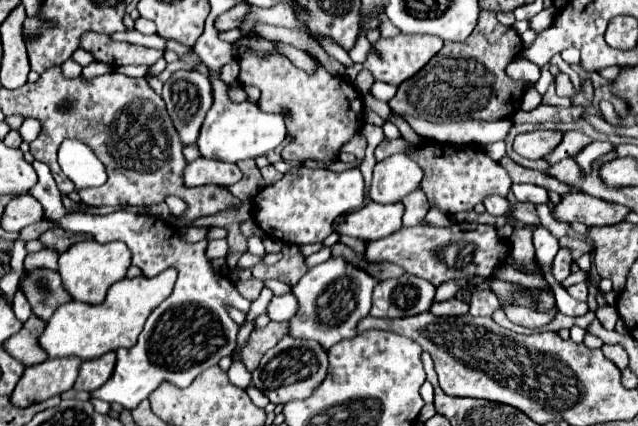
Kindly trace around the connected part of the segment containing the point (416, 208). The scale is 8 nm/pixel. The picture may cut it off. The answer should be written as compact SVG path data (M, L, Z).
M421 188L413 190L411 194L407 194L403 200L403 206L405 206L405 214L403 214L403 226L415 226L415 224L421 224L425 214L429 212L429 202L423 194Z

